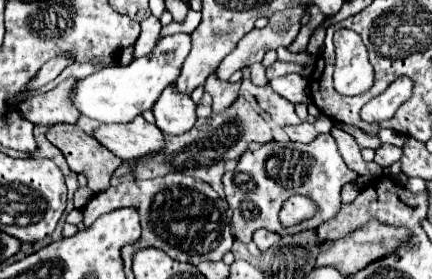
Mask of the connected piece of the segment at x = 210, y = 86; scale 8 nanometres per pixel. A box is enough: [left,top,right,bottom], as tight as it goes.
[204,75,240,113]

